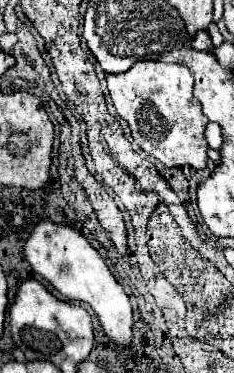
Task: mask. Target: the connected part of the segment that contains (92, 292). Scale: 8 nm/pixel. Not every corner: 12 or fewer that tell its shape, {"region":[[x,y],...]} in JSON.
{"region":[[39,222],[25,258],[65,300],[85,302],[129,348],[133,310],[99,252]]}

